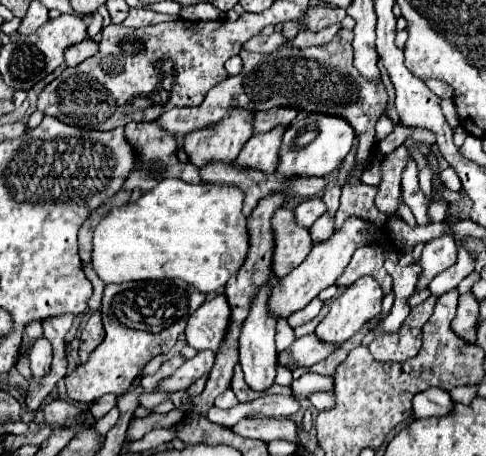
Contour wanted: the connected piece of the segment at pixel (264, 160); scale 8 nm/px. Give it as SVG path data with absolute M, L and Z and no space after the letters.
M277 125L267 133L253 135L241 149L237 163L245 167L257 167L261 171L273 173L279 163L279 149L281 149L281 137L285 133L285 125Z

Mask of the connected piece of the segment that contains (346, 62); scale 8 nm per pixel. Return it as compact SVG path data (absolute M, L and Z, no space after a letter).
M341 29L335 39L323 47L309 47L309 49L293 49L293 47L283 47L271 55L261 55L261 53L251 53L241 49L239 55L245 55L245 69L237 75L237 77L227 77L223 83L219 83L217 87L213 87L201 105L197 107L173 107L169 111L165 111L157 121L157 125L161 125L161 129L169 135L185 135L189 131L195 131L197 127L205 127L211 125L219 119L225 117L227 109L231 107L245 107L245 109L255 109L255 111L267 111L275 105L291 105L291 107L299 107L305 111L325 111L331 115L345 115L345 119L349 119L349 123L353 123L353 129L357 131L357 139L359 139L359 147L357 147L357 163L363 163L367 159L367 155L371 153L371 149L375 147L375 123L381 117L381 113L387 107L387 93L383 83L373 83L367 81L355 67L353 67L353 49L351 49L351 41L353 41L353 31Z

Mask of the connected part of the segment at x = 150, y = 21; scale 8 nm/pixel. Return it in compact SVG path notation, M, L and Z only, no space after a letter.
M133 7L127 15L127 19L123 21L125 27L145 27L145 25L155 25L161 21L175 21L177 15L163 15L163 13L155 13L151 9L143 9L143 7Z

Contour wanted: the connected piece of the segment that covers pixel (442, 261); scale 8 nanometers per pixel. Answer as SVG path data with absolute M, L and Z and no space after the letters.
M443 233L441 237L425 243L421 259L417 261L417 265L421 267L421 273L419 273L419 279L415 285L415 293L427 289L431 279L437 273L449 269L455 263L455 259L457 259L457 243L451 235Z

